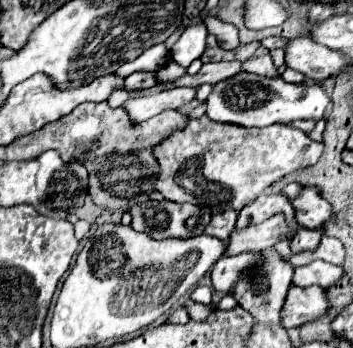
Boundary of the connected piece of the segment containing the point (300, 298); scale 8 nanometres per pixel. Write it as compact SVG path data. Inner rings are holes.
M290 286L288 298L284 302L284 310L280 312L280 318L284 322L284 328L296 328L312 318L318 318L326 312L328 300L326 300L326 290L320 286L312 288L298 288Z

